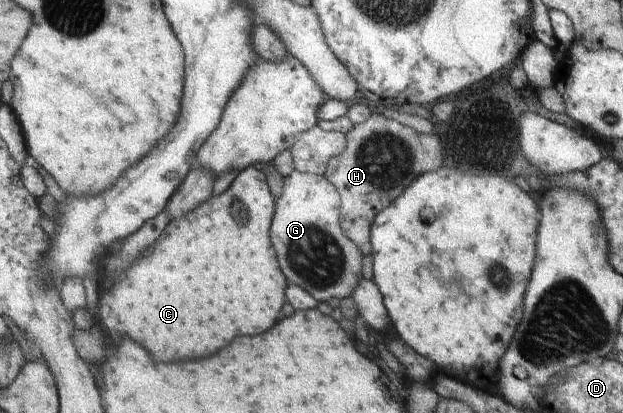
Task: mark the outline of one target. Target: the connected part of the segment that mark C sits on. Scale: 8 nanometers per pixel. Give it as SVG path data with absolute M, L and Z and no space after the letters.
M251 166L238 174L226 192L169 224L126 272L115 277L112 287L109 279L101 281L97 314L107 336L116 344L119 337L127 335L149 347L149 353L157 361L185 361L211 357L239 335L261 335L269 331L283 317L281 311L289 285L272 243L276 202L268 175Z

